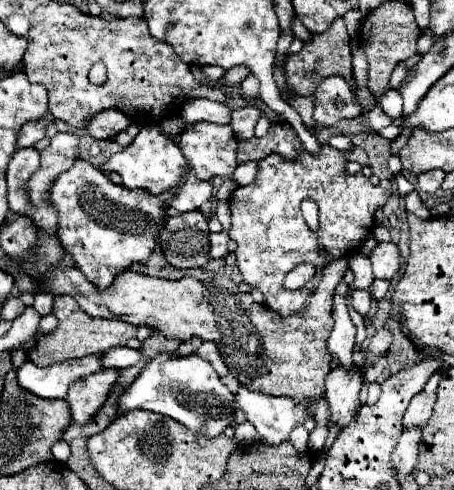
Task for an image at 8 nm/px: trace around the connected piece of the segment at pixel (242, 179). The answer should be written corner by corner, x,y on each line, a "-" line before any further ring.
245,162
245,164
239,164
231,176
231,180
235,180
239,186
245,186
245,184
251,184
255,180
255,174
257,174
257,164
255,162

